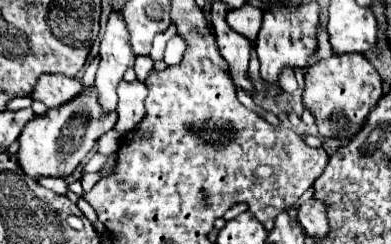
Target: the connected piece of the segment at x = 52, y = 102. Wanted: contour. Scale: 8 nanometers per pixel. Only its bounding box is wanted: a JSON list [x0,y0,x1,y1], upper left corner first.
[31,74,83,108]

